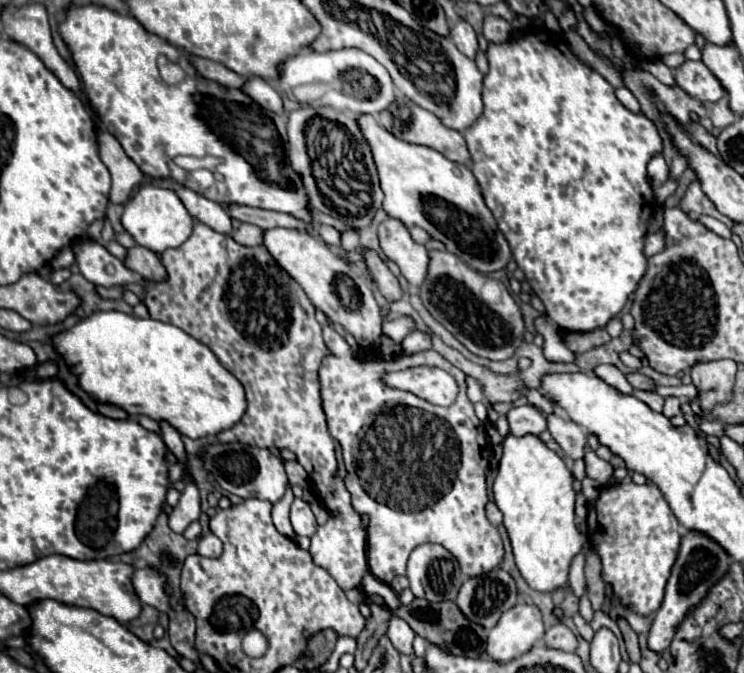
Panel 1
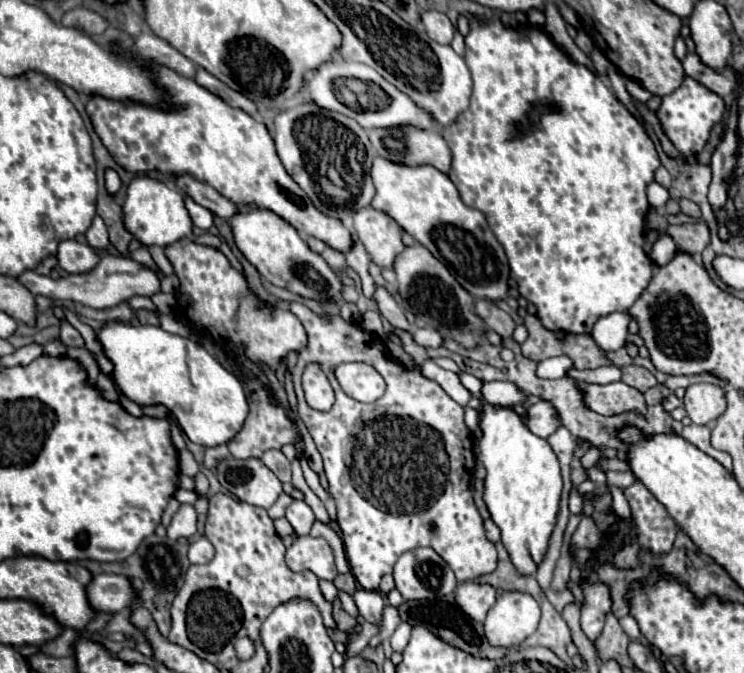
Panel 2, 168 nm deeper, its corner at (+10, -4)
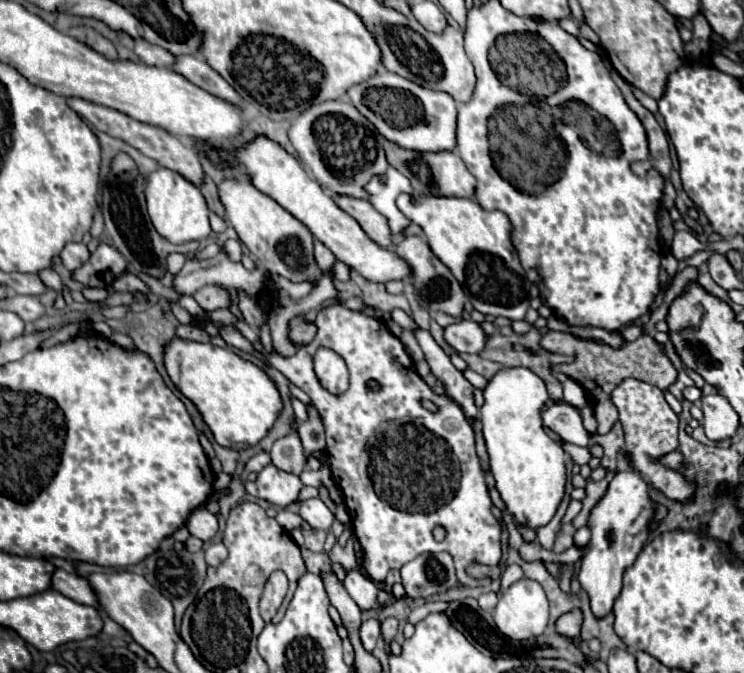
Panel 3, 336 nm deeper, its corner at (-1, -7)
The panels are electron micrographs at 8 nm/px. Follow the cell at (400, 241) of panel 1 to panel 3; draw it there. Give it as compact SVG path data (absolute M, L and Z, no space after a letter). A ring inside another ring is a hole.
M334 196L334 202L360 224L360 228L368 234L370 240L374 240L382 248L394 250L392 230L388 228L388 220L384 220L384 216L380 216L380 212L376 212L376 208L372 208L372 204L368 204L368 200Z

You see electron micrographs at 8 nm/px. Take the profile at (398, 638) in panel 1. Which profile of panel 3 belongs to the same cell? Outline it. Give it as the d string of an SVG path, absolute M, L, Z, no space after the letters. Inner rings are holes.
M350 570L346 574L344 588L348 590L350 598L360 606L360 610L372 610L372 608L376 608L376 604L378 604L378 588L360 570Z

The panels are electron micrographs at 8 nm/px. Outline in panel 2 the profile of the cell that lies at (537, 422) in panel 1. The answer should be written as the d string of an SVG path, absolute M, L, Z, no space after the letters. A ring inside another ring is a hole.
M539 401L527 409L527 427L537 437L547 439L549 435L553 435L559 429L559 425L561 425L561 417L559 417L557 409L553 407L553 403Z

